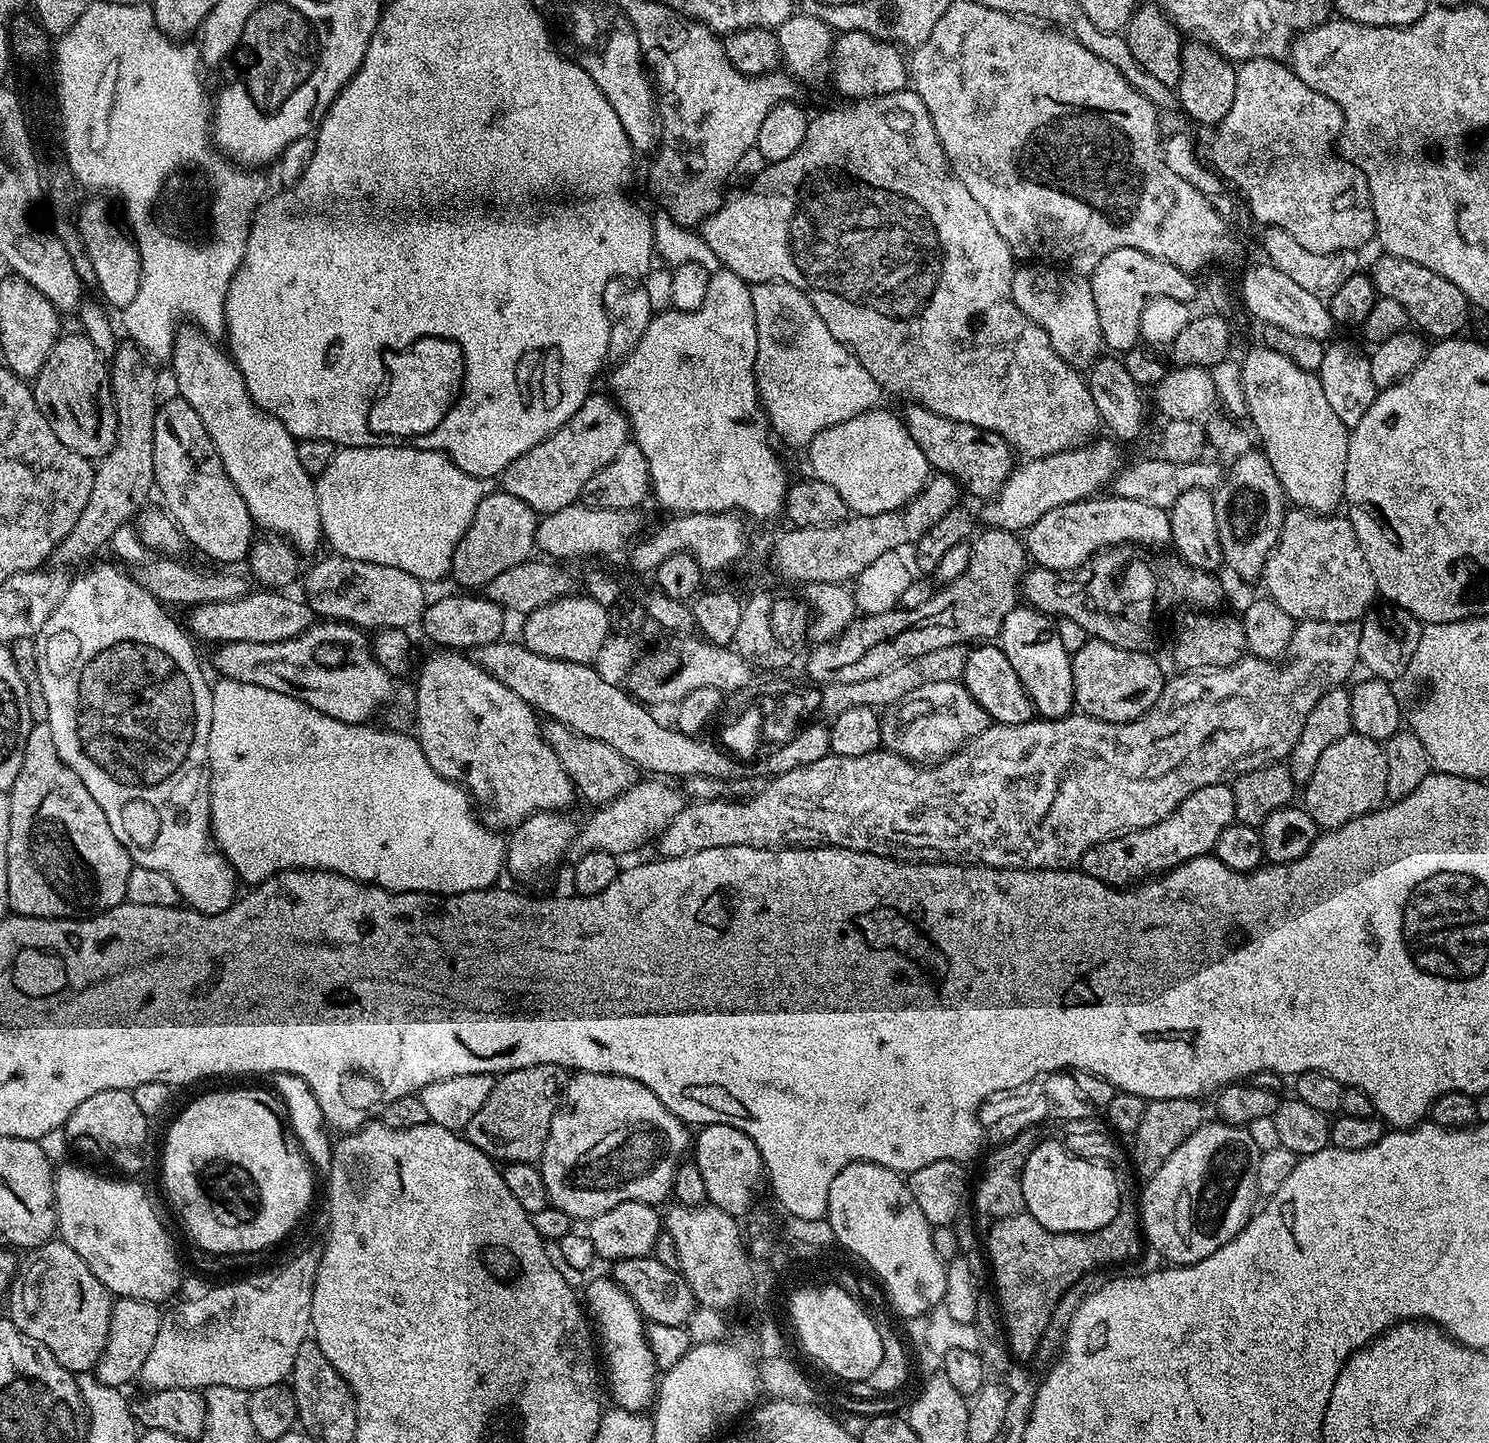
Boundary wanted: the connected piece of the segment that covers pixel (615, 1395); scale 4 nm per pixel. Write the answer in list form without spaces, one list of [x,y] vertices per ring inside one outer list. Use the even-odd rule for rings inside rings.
[[[591,1280],[586,1284],[586,1312],[594,1325],[598,1344],[602,1349],[603,1363],[604,1360],[608,1363],[606,1388],[607,1391],[608,1388],[612,1391],[611,1403],[617,1408],[643,1413],[653,1407],[658,1396],[658,1365],[648,1345],[646,1320],[640,1315],[635,1302],[616,1285],[615,1280]]]

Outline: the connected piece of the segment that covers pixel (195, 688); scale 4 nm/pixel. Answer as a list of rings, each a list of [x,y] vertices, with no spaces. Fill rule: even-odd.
[[[100,564],[89,570],[85,576],[73,579],[68,585],[68,592],[62,597],[56,609],[52,610],[40,632],[34,637],[36,643],[36,664],[40,667],[38,679],[42,692],[46,694],[48,707],[47,723],[50,734],[54,734],[54,744],[58,754],[78,778],[90,790],[94,802],[102,806],[102,814],[106,814],[106,822],[110,822],[110,830],[114,830],[114,838],[122,842],[122,846],[130,854],[133,865],[138,868],[162,870],[170,882],[174,882],[176,895],[187,907],[204,912],[207,916],[222,914],[231,908],[238,899],[236,884],[238,877],[232,863],[223,852],[216,847],[212,838],[212,802],[210,788],[212,771],[208,765],[208,743],[210,742],[210,722],[212,721],[212,684],[204,677],[200,669],[200,660],[196,657],[193,637],[183,627],[176,625],[169,609],[151,596],[142,586],[132,579],[127,571],[115,568],[112,564]]]

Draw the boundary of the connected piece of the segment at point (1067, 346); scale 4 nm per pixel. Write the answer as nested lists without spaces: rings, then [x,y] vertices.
[[[1032,266],[1017,267],[1012,273],[1012,297],[1018,310],[1046,332],[1050,346],[1054,346],[1071,368],[1090,369],[1106,348],[1102,326],[1098,322],[1098,306],[1094,306],[1091,279],[1056,266],[1028,267]]]

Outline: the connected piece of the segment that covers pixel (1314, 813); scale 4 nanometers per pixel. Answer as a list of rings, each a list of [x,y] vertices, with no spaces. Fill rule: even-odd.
[[[1353,731],[1338,738],[1338,742],[1322,750],[1322,758],[1318,758],[1318,766],[1314,766],[1314,774],[1310,774],[1302,792],[1302,806],[1320,830],[1338,828],[1367,812],[1375,812],[1388,800],[1386,754],[1381,741],[1371,740]]]

